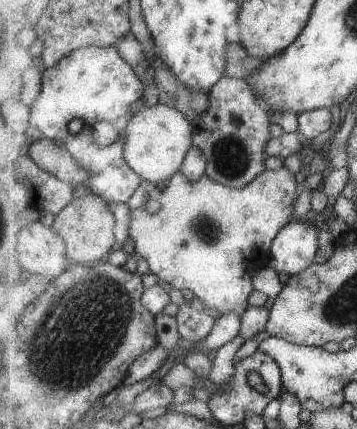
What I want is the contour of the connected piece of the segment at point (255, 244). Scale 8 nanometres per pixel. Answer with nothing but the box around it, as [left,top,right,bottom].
[126,166,302,316]

